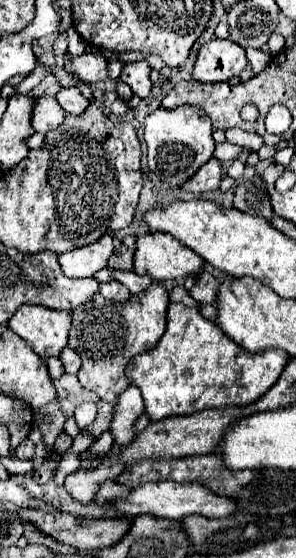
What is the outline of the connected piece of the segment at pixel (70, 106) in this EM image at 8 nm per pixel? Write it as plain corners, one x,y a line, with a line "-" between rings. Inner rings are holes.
77,87
61,89
61,91
55,95
55,99
57,99
59,105
61,105
67,113
71,113
71,115
81,115
81,113
87,109
87,105
89,105
89,101
81,95
81,91
79,91

